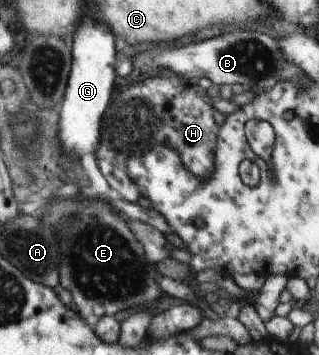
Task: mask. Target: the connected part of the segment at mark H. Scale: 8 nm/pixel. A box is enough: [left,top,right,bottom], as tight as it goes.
[95,68,225,204]

